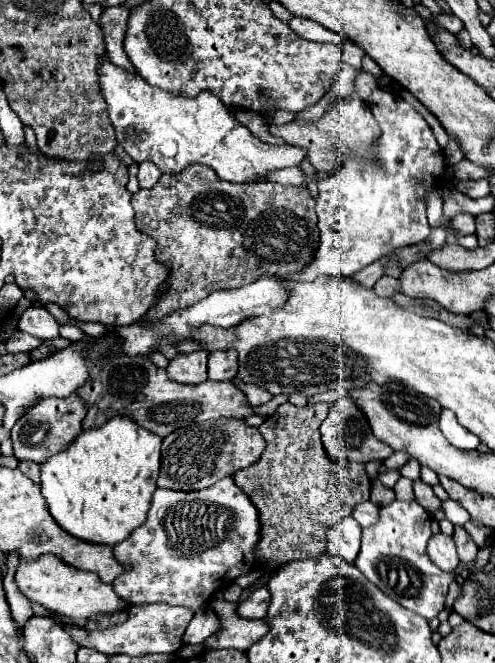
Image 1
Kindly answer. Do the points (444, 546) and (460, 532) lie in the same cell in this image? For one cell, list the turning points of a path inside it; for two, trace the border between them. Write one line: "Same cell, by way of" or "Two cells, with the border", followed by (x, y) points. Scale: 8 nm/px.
Two cells, with the border (452, 535), (454, 542), (456, 543), (456, 550), (458, 551), (458, 558), (460, 559), (461, 563)

